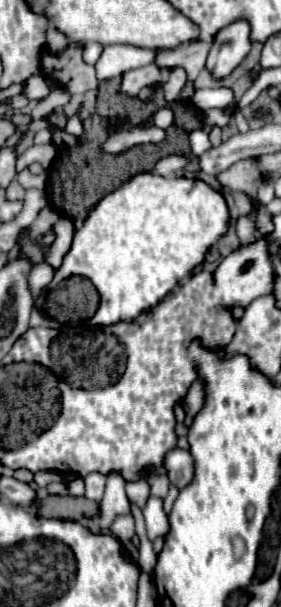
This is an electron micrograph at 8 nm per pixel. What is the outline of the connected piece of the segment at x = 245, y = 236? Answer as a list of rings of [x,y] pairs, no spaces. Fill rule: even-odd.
[[[248,214],[244,218],[240,218],[236,222],[236,232],[240,236],[240,242],[242,244],[248,244],[256,238],[256,230],[254,230],[254,214]]]

